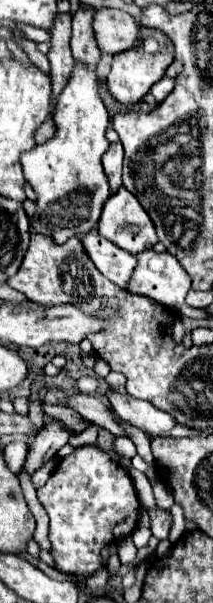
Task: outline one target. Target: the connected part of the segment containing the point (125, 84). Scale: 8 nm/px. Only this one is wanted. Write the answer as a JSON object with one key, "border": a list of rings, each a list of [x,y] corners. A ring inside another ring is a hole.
{"border":[[[140,28],[138,44],[134,44],[134,48],[130,48],[130,52],[122,52],[122,54],[114,56],[114,60],[112,60],[112,70],[108,74],[108,90],[110,90],[110,94],[122,106],[138,104],[150,92],[152,84],[156,84],[164,76],[164,72],[172,64],[172,60],[174,60],[174,46],[170,44],[170,40],[166,40],[166,36],[162,36],[162,32],[158,32],[158,30]],[[148,36],[156,38],[156,42],[158,42],[158,50],[154,54],[144,52],[142,40],[148,38]]]}

